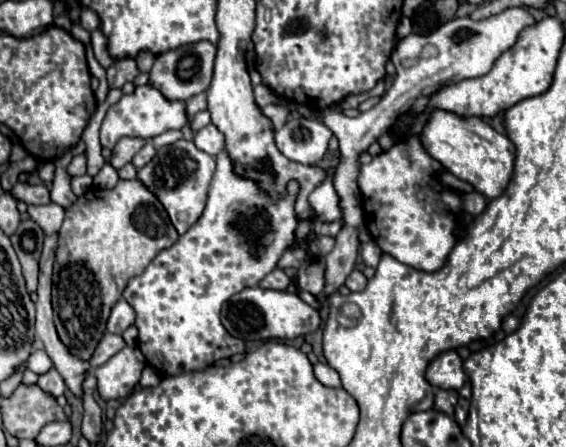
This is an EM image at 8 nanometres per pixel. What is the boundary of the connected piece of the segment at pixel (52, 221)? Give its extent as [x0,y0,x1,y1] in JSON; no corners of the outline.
[27,202,65,234]

